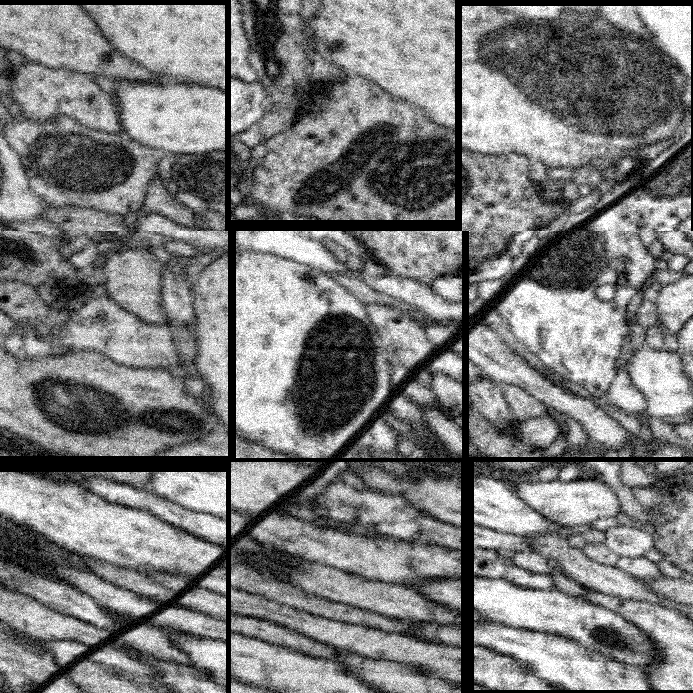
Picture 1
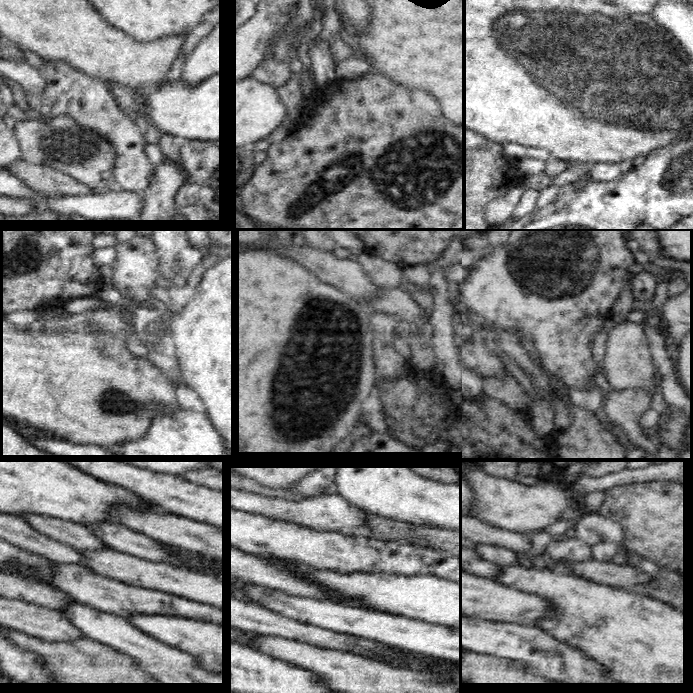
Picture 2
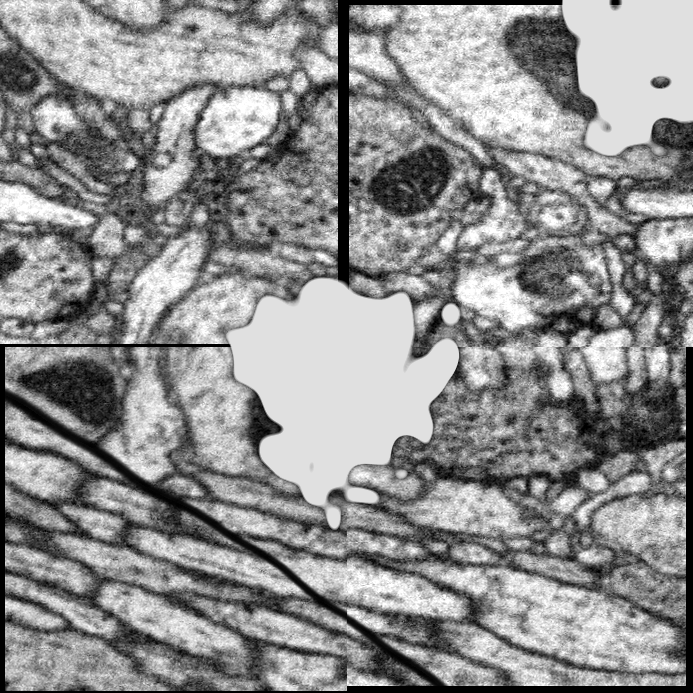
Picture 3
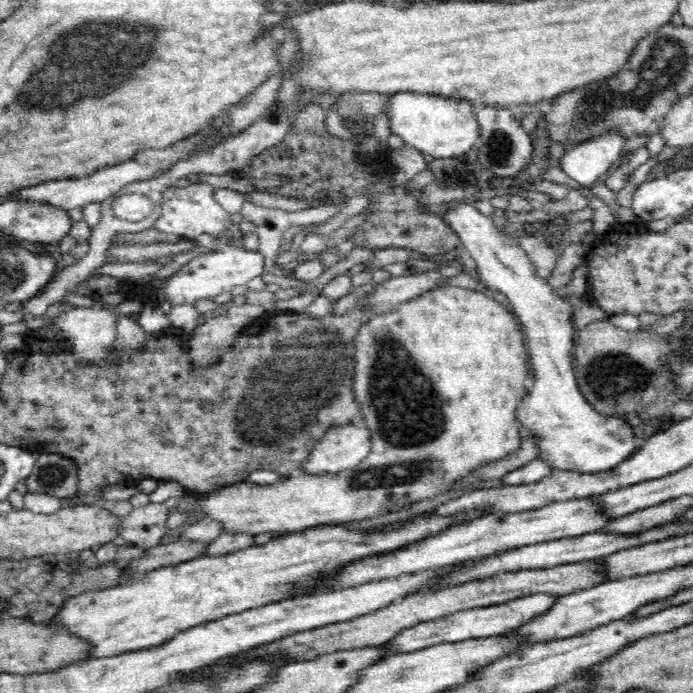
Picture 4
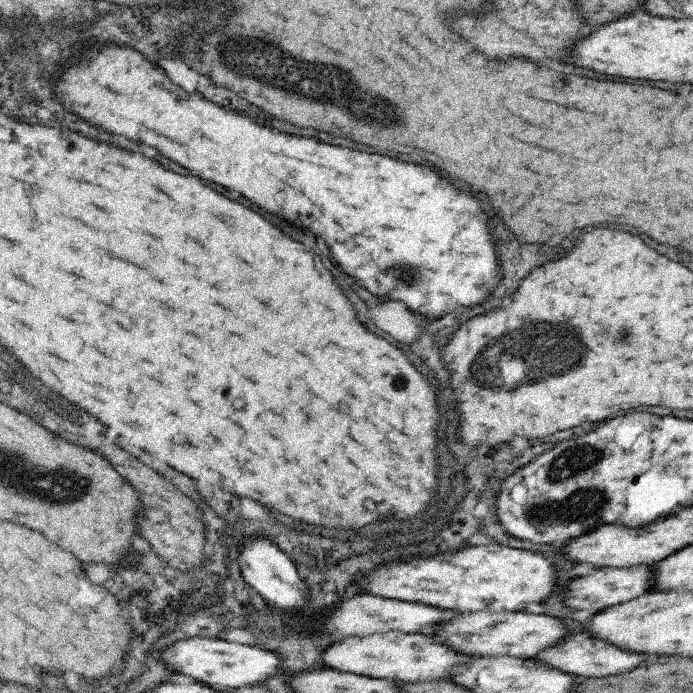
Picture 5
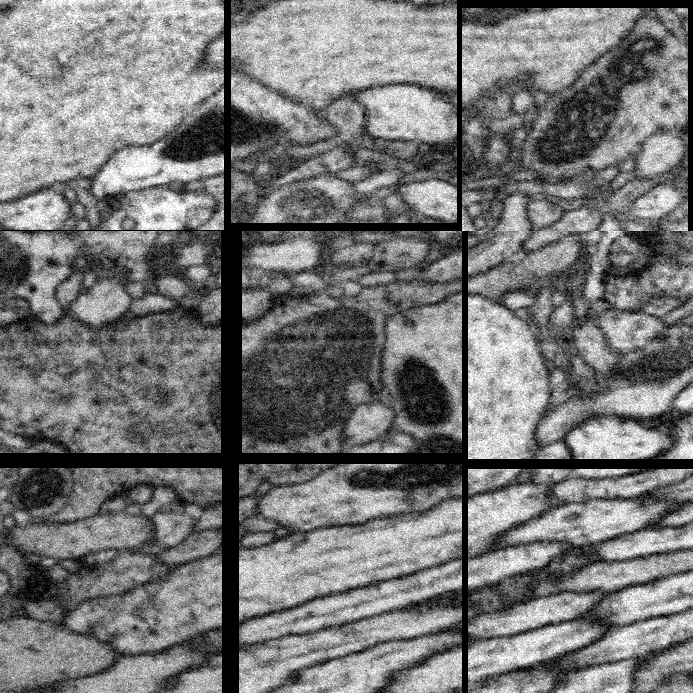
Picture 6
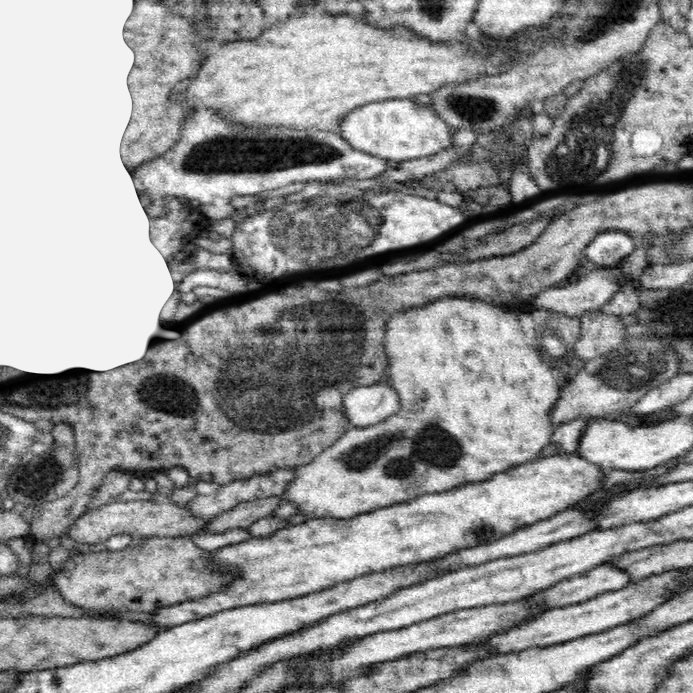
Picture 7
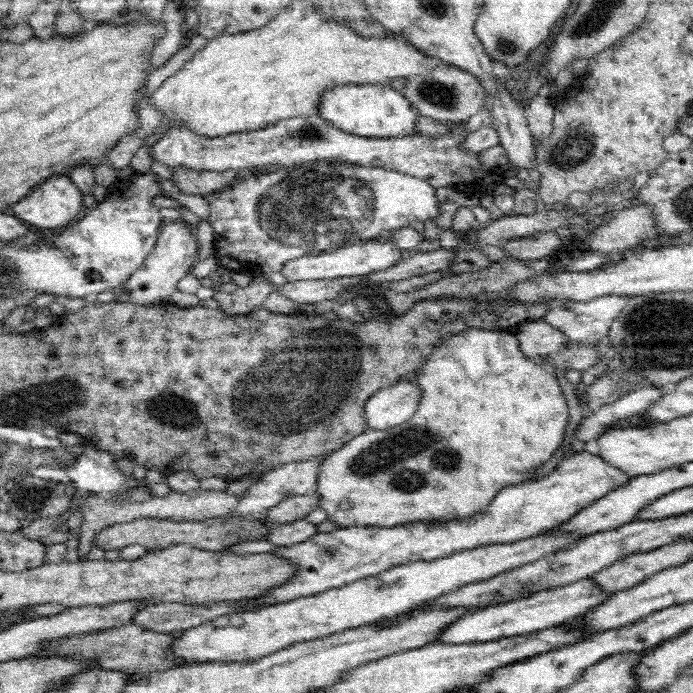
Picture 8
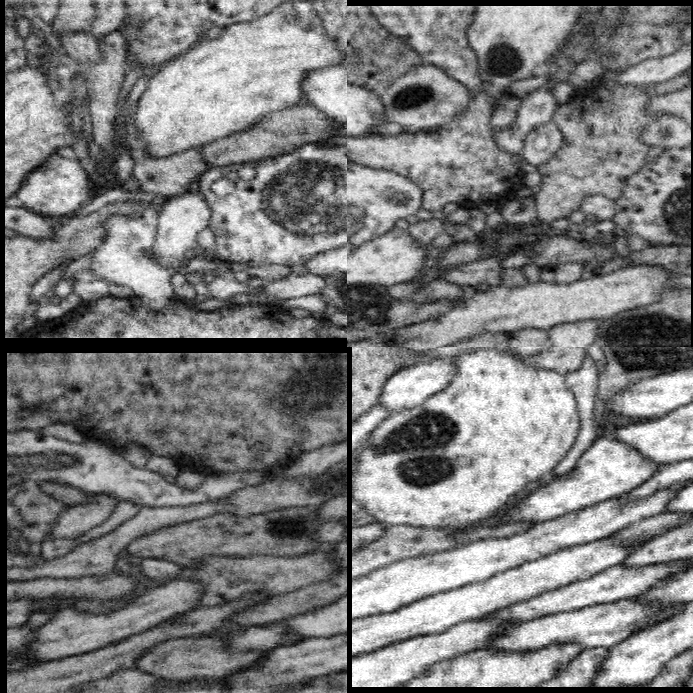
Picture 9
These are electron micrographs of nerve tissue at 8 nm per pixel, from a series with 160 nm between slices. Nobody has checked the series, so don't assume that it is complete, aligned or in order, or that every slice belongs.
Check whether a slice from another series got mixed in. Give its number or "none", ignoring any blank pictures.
5

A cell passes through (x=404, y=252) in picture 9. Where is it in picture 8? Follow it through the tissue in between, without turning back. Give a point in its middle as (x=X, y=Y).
(x=359, y=258)

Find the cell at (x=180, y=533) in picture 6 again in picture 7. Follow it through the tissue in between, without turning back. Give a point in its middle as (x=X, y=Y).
(x=244, y=490)

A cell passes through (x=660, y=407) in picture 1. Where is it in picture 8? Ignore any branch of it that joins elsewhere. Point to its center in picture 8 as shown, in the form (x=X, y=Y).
(x=177, y=251)

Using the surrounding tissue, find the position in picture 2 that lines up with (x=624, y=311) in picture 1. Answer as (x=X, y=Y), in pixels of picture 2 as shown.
(x=620, y=319)

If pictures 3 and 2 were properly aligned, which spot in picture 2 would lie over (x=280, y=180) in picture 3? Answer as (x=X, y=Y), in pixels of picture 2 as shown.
(x=296, y=176)

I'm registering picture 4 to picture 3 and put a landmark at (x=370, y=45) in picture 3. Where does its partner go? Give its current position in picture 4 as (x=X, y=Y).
(x=323, y=39)

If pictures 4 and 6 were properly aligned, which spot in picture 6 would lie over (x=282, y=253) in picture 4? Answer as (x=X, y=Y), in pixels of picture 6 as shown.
(x=292, y=244)

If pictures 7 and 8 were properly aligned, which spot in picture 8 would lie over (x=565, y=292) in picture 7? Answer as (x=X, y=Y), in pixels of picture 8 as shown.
(x=568, y=303)

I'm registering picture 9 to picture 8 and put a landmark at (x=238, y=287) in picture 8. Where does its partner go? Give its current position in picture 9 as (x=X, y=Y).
(x=243, y=278)

